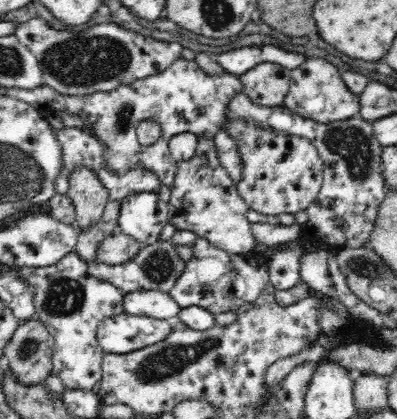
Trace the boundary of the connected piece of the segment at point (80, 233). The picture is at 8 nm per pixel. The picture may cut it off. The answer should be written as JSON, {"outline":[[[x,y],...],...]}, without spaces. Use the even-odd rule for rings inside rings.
{"outline":[[[112,200],[105,206],[102,218],[96,224],[83,230],[77,228],[75,252],[80,258],[85,261],[96,259],[98,244],[119,225],[120,209],[121,201]]]}

